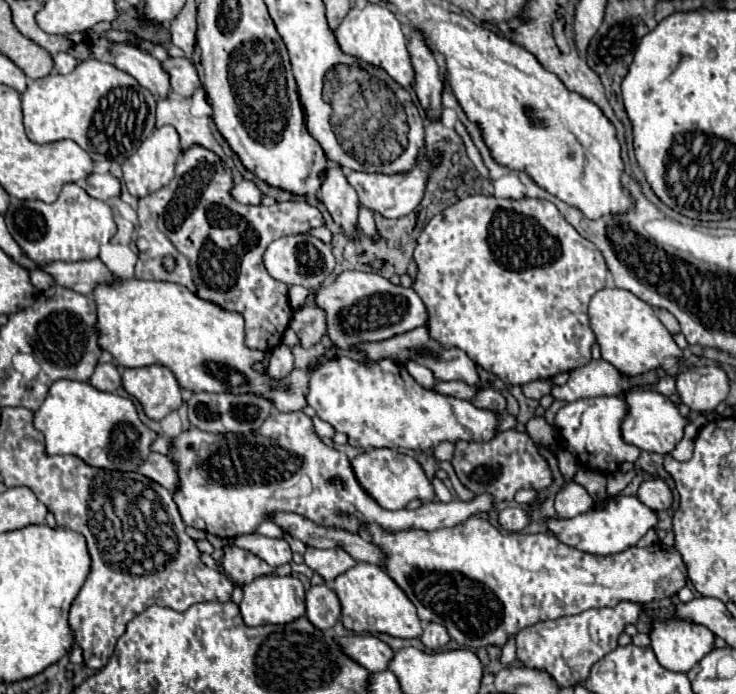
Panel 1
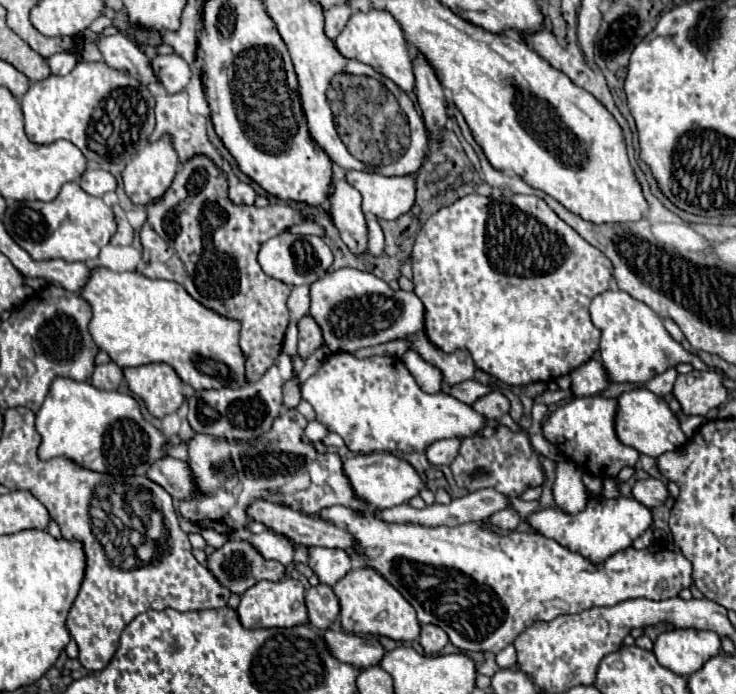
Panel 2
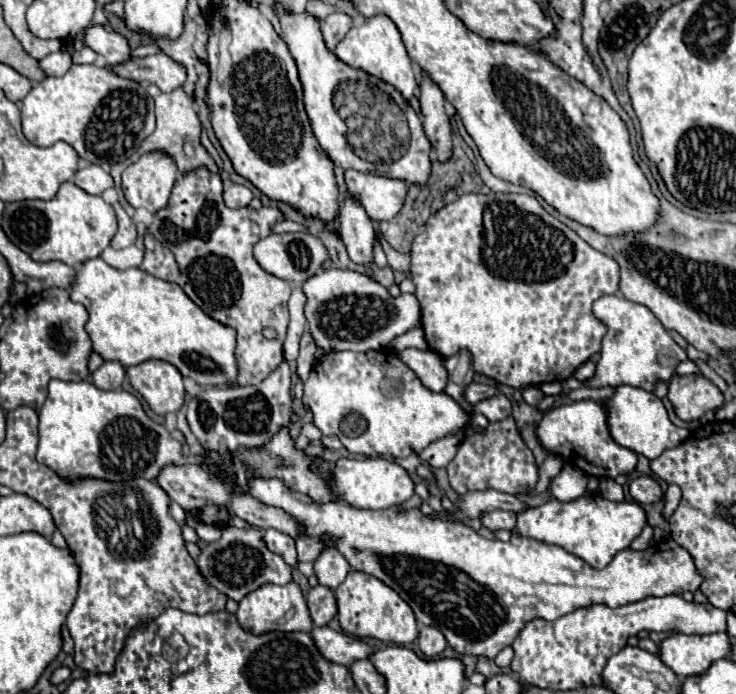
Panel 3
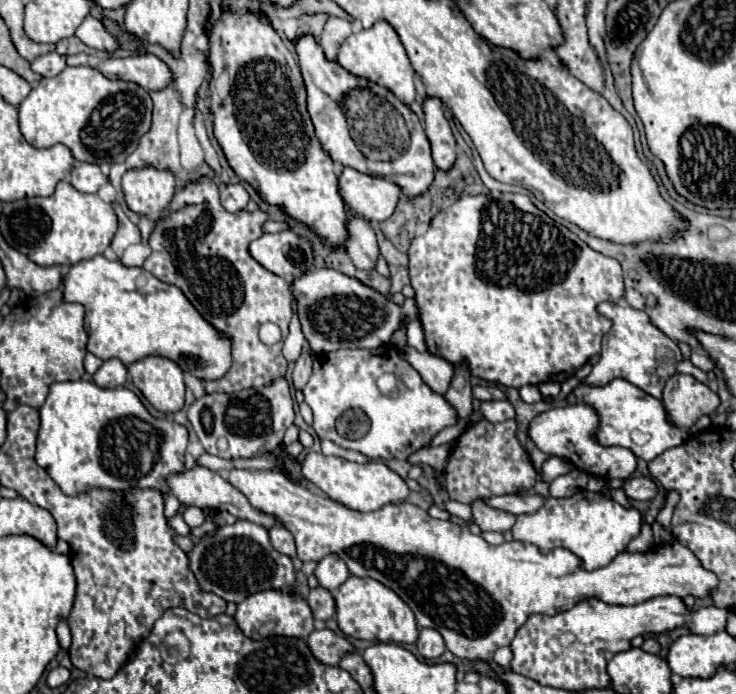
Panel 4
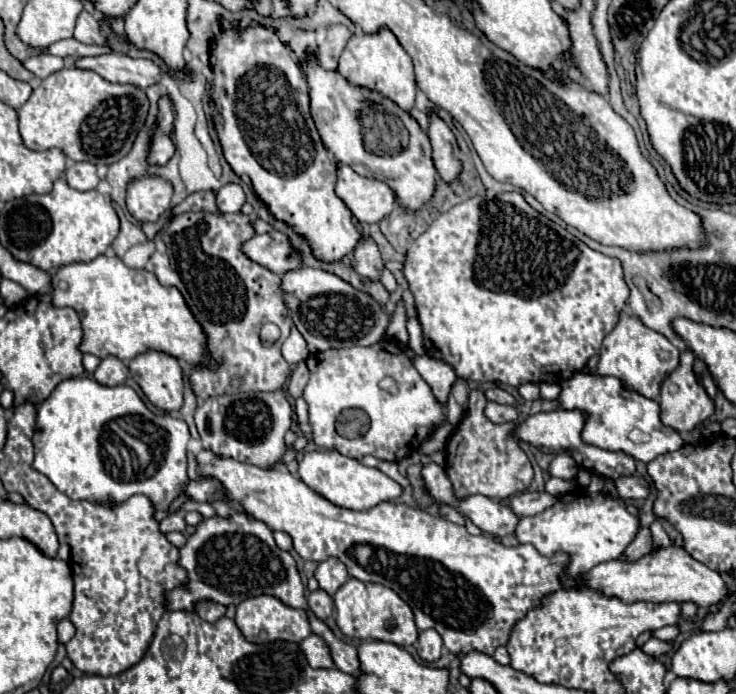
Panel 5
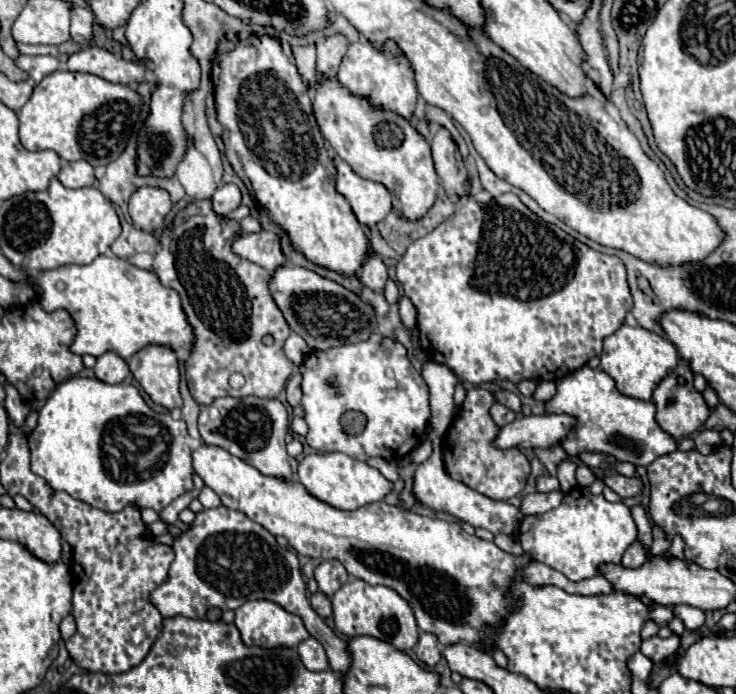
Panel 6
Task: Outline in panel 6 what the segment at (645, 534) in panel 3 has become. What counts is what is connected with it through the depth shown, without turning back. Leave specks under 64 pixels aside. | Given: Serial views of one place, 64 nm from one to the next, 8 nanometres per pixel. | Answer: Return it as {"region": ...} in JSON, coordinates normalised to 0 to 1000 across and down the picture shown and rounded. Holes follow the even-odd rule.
{"region":[[[864,778],[864,781],[856,784],[853,793],[848,795],[848,801],[845,801],[845,816],[848,816],[848,818],[870,818],[870,816],[875,816],[875,810],[878,810],[875,790],[872,790],[870,781]]]}

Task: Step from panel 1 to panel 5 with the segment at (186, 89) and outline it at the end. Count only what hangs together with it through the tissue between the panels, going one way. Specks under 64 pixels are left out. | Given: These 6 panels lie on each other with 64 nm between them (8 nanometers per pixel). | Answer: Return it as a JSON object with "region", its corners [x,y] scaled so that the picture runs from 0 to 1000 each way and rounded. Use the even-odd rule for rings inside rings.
{"region":[[[136,78],[136,81],[114,81],[106,84],[103,98],[125,101],[144,112],[147,118],[179,121],[188,127],[198,127],[217,112],[217,98],[204,86],[182,86],[168,78]]]}

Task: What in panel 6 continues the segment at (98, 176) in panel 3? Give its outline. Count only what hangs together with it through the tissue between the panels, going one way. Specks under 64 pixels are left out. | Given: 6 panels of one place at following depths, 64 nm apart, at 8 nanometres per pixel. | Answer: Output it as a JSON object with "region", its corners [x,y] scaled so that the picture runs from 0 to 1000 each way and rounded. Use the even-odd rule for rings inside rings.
{"region":[[[114,231],[87,233],[76,256],[79,256],[87,268],[92,268],[92,271],[125,268],[125,262],[128,262],[128,242],[125,242],[122,236],[117,236]]]}

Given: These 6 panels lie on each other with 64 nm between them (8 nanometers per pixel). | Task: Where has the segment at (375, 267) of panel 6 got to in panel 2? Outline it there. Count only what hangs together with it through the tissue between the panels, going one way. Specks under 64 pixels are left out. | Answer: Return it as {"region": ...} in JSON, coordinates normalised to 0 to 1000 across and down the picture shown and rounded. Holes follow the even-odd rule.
{"region":[[[470,259],[451,262],[454,280],[448,282],[448,311],[459,329],[467,352],[481,369],[492,369],[500,360],[500,326],[492,305],[492,282]]]}

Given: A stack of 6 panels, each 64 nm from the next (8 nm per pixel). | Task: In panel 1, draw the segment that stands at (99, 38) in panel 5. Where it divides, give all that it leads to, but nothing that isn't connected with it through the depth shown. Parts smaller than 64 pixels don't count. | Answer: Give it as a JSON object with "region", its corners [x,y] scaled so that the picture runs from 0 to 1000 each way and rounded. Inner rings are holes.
{"region":[[[149,61],[147,81],[149,81],[149,89],[160,101],[182,110],[209,138],[226,141],[231,135],[228,110],[226,110],[220,92],[212,84],[207,84],[204,78],[182,69],[179,63],[171,63],[171,61]]]}

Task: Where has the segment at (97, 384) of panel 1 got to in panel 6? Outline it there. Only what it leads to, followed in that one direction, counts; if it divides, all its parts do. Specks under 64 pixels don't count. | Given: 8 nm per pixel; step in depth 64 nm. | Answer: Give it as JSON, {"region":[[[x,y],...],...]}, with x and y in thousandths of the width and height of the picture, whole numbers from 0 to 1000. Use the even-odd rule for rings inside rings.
{"region":[[[144,507],[144,510],[133,513],[128,539],[133,548],[139,548],[144,553],[160,553],[177,542],[177,530],[174,530],[171,519],[163,516],[158,507]]]}

